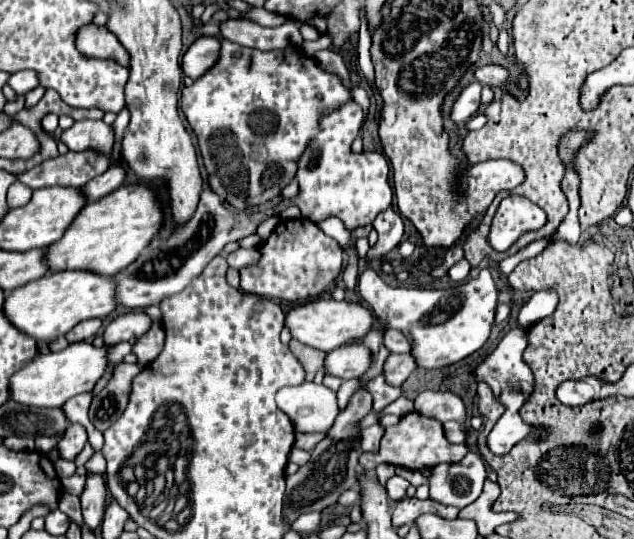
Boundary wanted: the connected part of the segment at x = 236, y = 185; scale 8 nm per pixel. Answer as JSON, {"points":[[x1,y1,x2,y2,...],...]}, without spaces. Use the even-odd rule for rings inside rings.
{"points":[[222,40,218,62,202,78,194,80,194,84,184,86,180,96,180,108,198,138,200,154,208,170,208,184,236,208,258,206,278,196,280,190,296,178,298,158,318,132,318,118,322,118,326,110,338,110,342,102,350,102,350,92,342,86,342,78,318,68,318,62,306,56,302,48,288,46,286,50,262,52,240,48,230,40],[318,94,324,98,316,98],[234,104,246,104,246,120]]}

